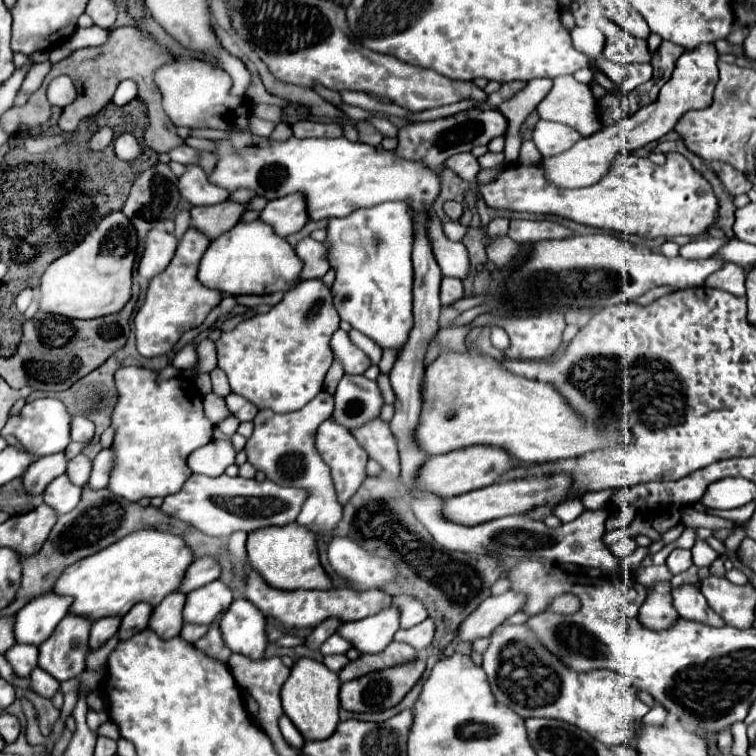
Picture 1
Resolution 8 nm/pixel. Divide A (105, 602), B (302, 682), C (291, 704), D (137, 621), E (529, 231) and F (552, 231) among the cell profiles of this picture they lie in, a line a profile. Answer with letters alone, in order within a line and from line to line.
A
B C
D
E F

